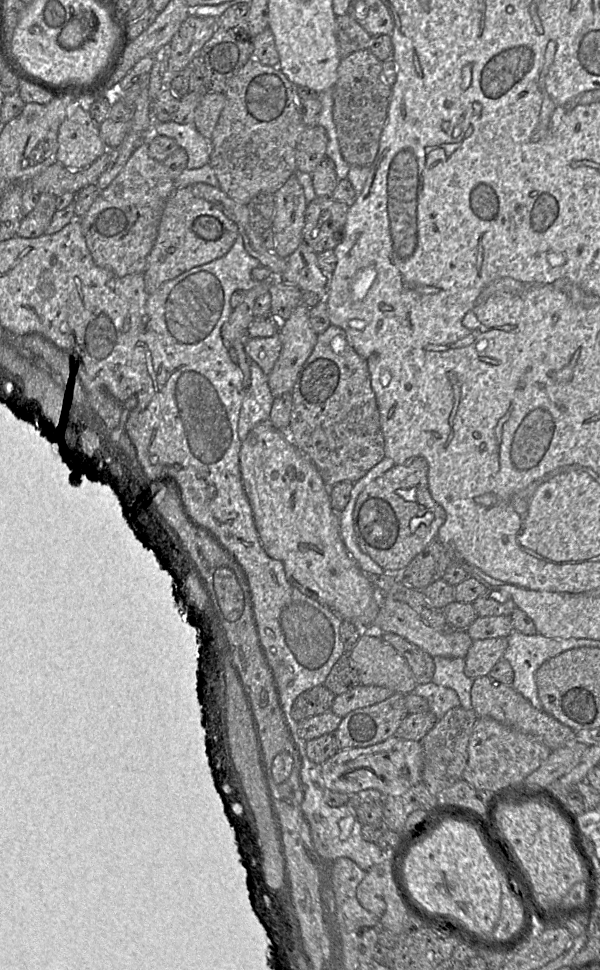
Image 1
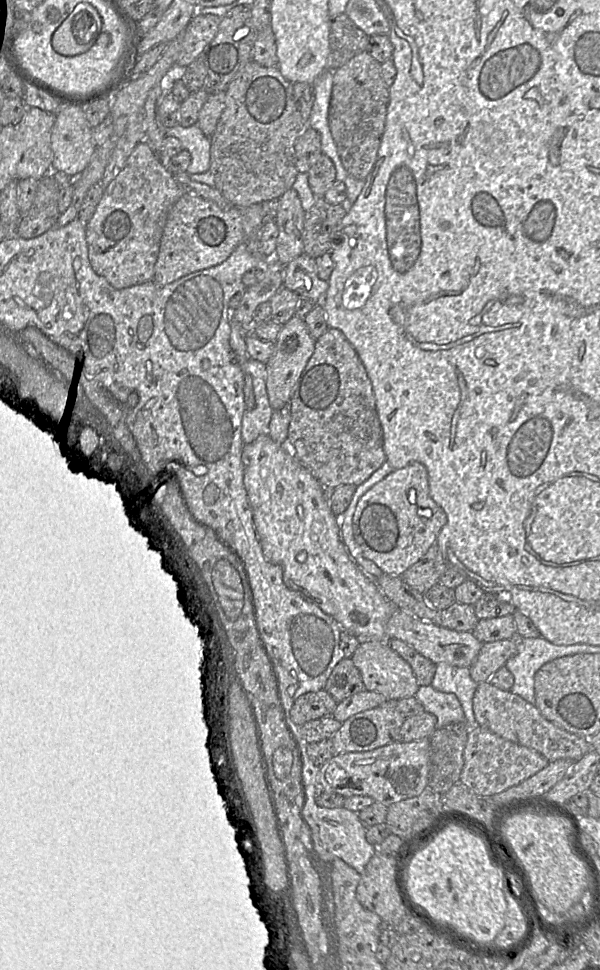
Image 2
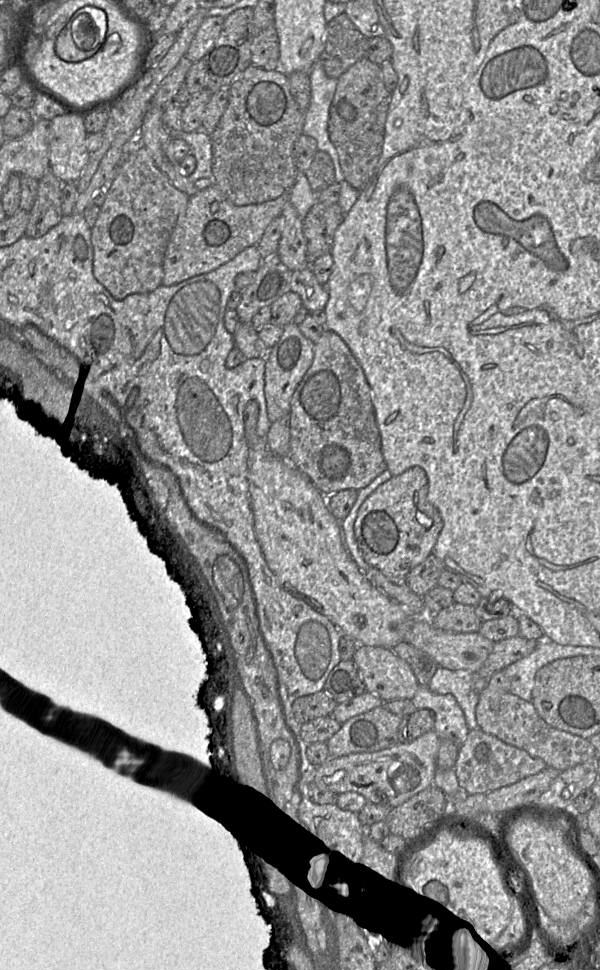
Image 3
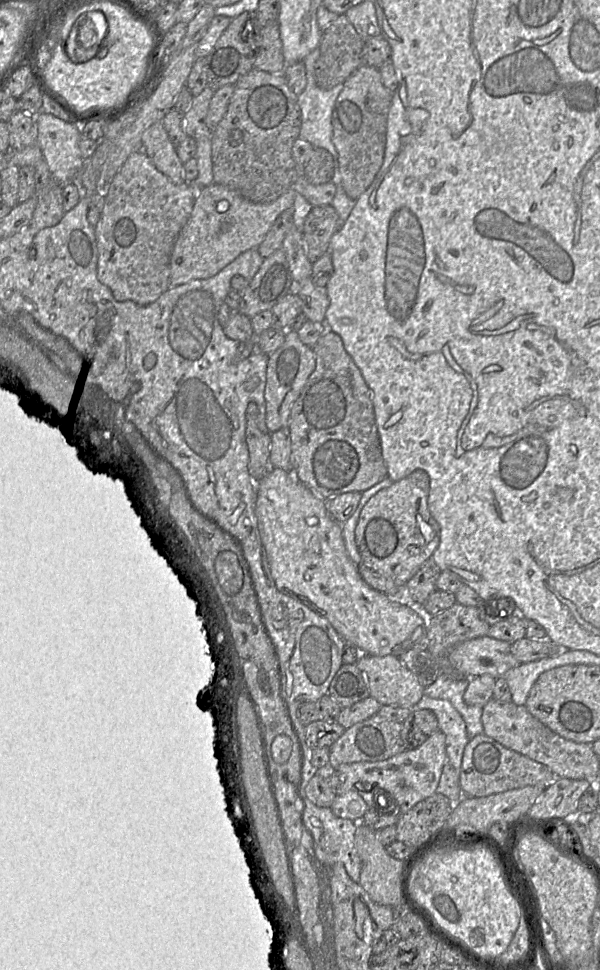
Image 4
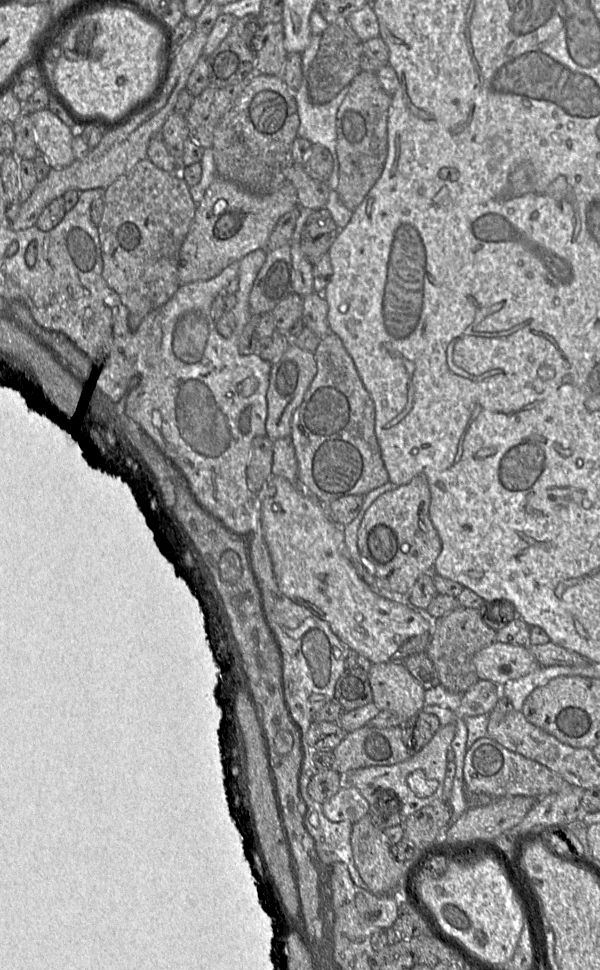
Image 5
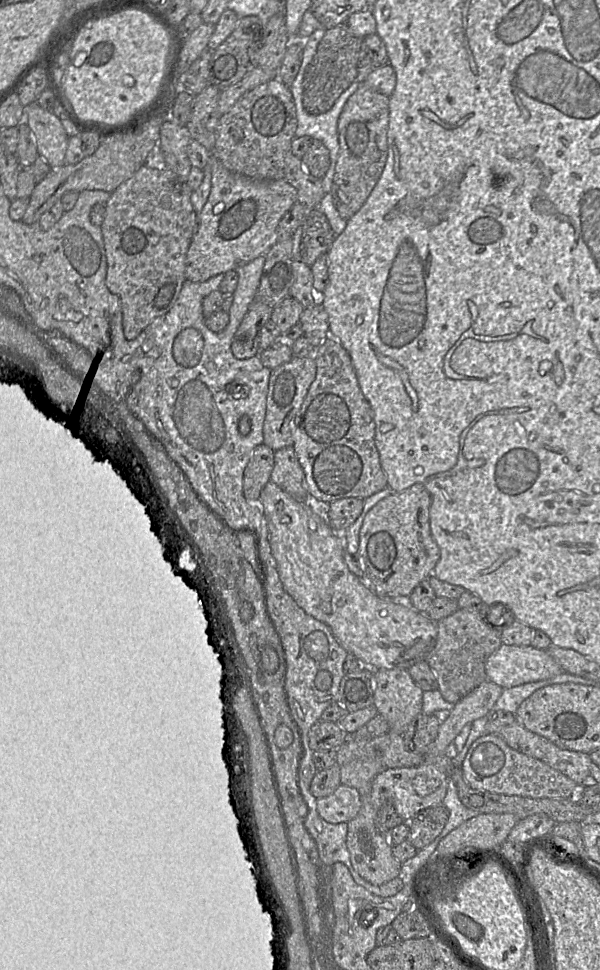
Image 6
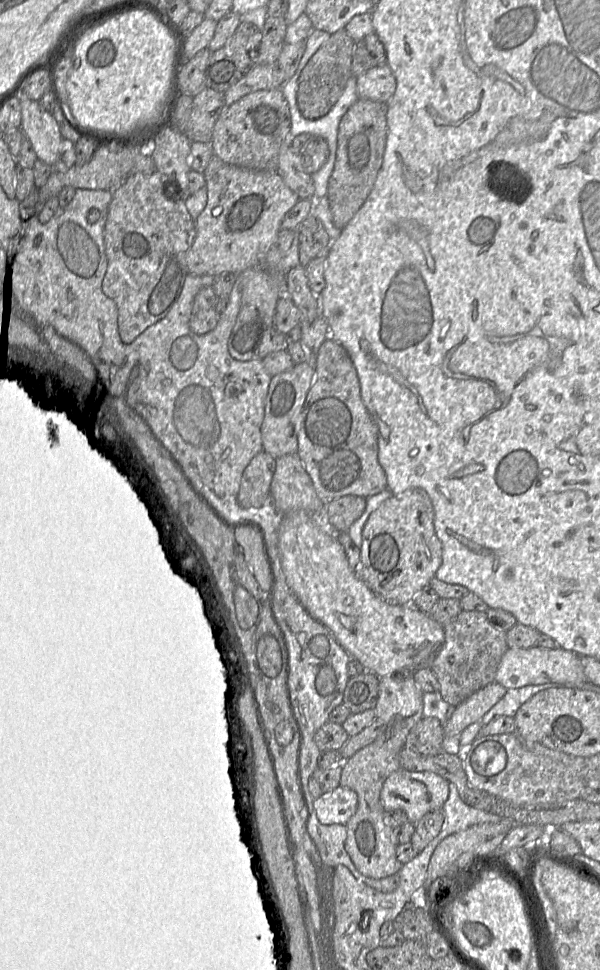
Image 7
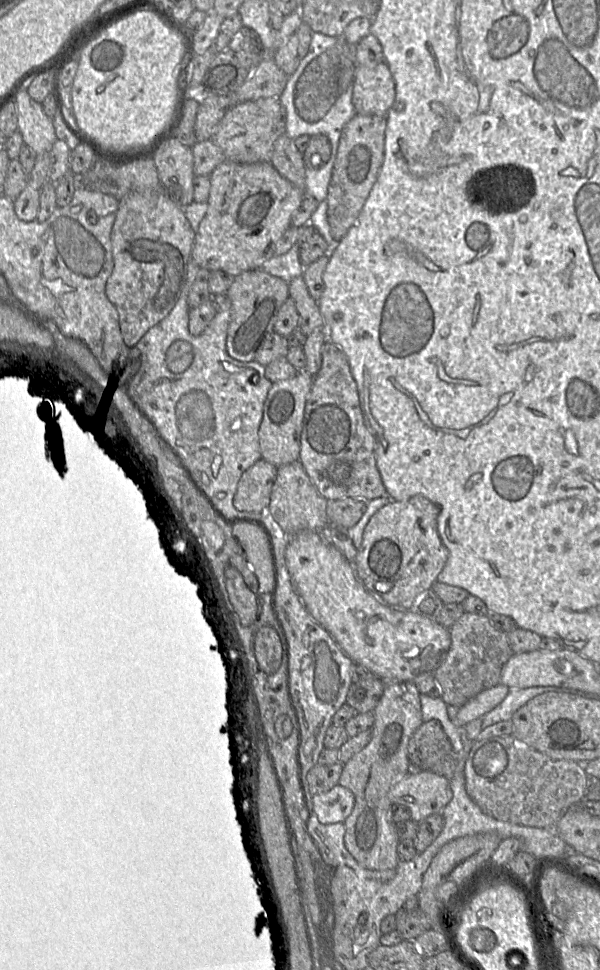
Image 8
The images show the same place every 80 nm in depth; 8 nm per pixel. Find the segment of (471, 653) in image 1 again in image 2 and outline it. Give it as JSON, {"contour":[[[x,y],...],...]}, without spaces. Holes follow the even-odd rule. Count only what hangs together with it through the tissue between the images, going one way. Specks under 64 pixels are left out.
{"contour":[[[517,639],[482,644],[476,660],[469,667],[474,682],[487,682],[494,673],[517,653]]]}

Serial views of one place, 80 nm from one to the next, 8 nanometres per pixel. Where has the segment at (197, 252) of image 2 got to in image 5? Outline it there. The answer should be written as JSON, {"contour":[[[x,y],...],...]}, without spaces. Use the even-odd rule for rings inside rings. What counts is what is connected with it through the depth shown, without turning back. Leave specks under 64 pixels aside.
{"contour":[[[216,176],[197,204],[189,232],[181,246],[178,263],[180,286],[210,280],[249,253],[265,249],[278,220],[298,206],[298,196],[290,181],[269,195],[254,195],[237,184]]]}

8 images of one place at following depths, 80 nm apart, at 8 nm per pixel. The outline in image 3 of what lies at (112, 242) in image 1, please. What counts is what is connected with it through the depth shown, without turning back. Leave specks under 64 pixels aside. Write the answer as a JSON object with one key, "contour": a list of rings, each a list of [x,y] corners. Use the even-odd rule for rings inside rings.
{"contour":[[[124,145],[124,161],[107,185],[105,201],[91,228],[94,276],[115,299],[150,293],[162,285],[166,249],[189,198],[156,166],[144,145]]]}

